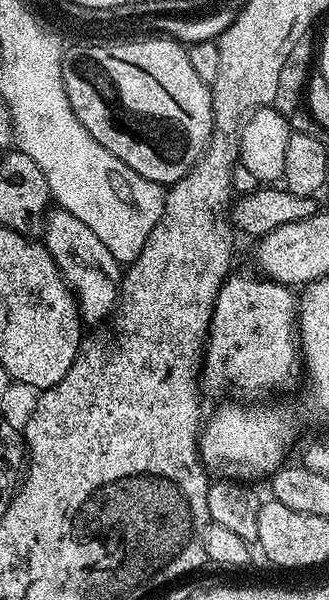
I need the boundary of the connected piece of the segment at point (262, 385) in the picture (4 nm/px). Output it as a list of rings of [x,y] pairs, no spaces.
[[[236,274],[225,278],[218,292],[216,307],[210,320],[208,341],[202,363],[202,390],[212,398],[231,396],[236,400],[260,400],[271,390],[288,390],[302,374],[302,355],[298,345],[298,298],[293,287],[263,276],[251,278]]]

